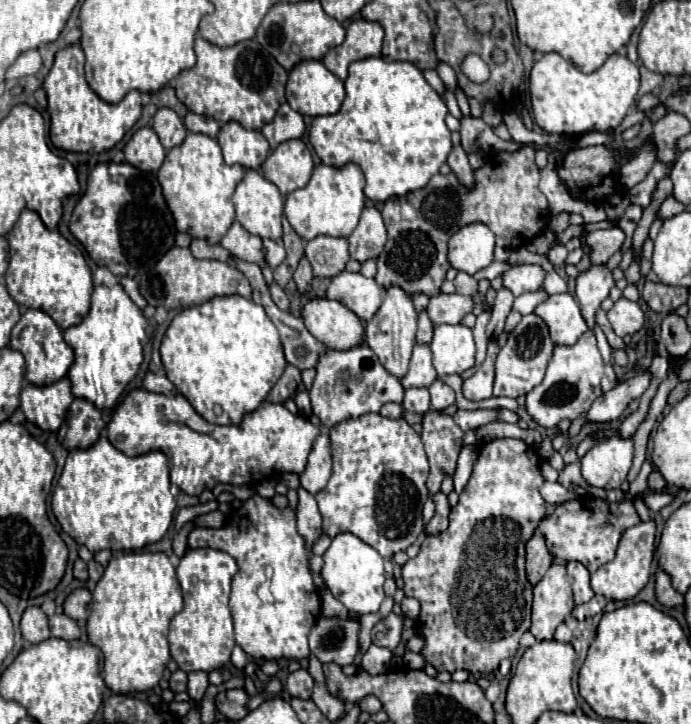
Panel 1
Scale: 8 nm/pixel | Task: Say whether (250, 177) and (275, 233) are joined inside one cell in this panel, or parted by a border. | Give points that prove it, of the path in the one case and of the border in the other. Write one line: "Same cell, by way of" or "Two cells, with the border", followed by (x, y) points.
Same cell, by way of (261, 218), (275, 227)

